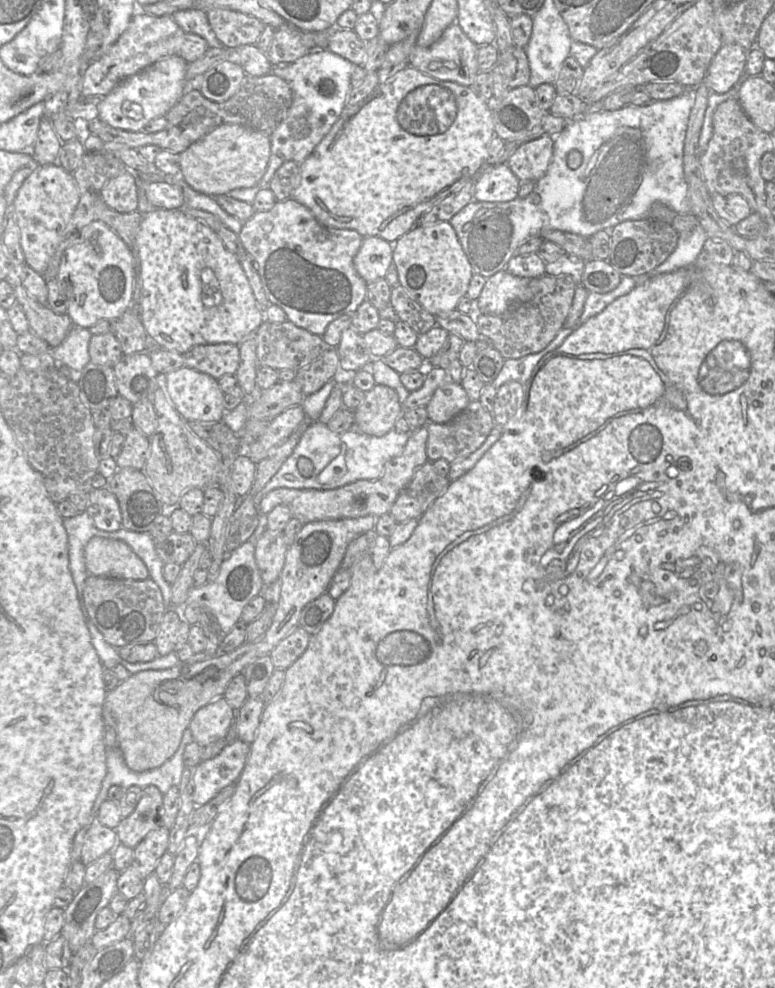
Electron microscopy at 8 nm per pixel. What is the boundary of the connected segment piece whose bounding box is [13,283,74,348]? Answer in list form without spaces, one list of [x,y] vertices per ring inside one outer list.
[[[14,283],[16,303],[23,309],[30,331],[48,343],[51,348],[60,345],[74,325],[66,314],[55,314],[47,305],[40,304],[28,294],[21,283]]]

